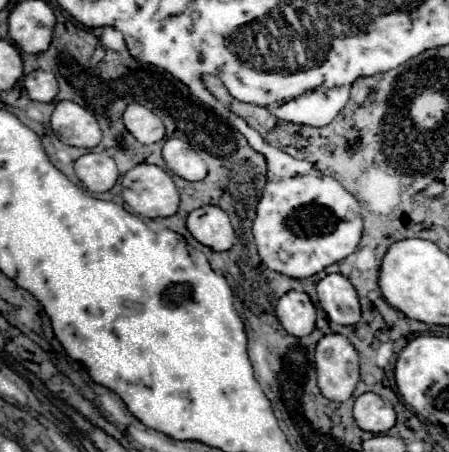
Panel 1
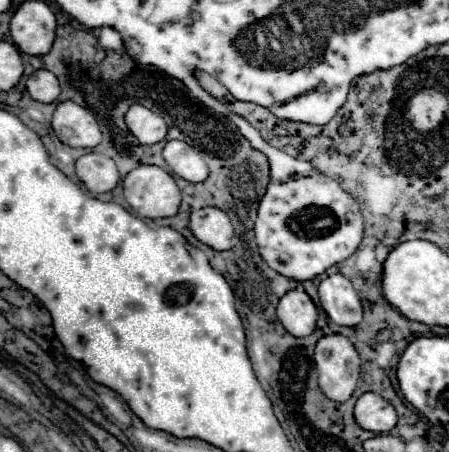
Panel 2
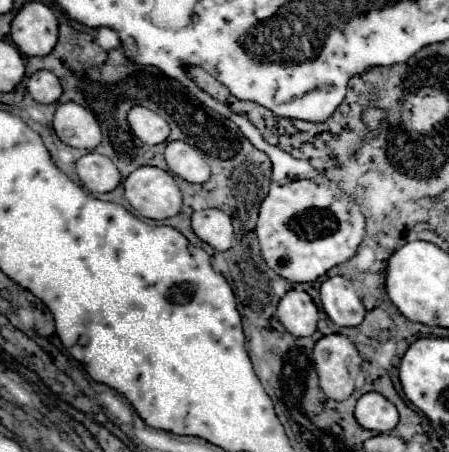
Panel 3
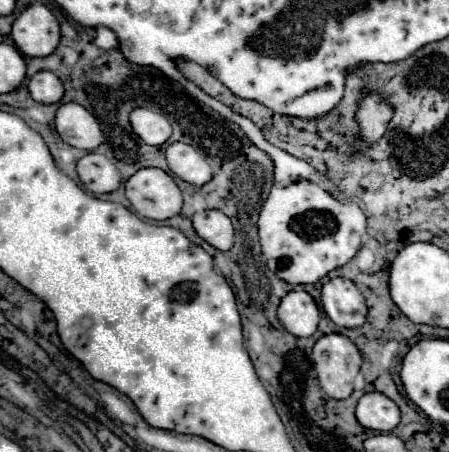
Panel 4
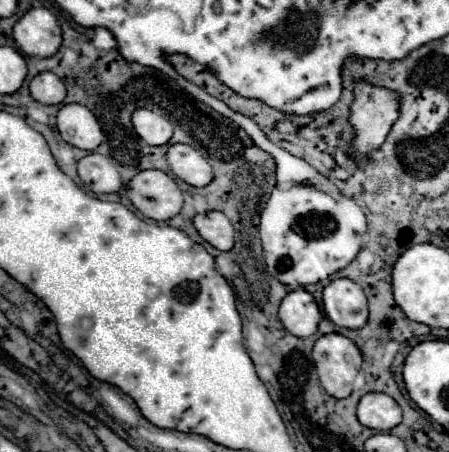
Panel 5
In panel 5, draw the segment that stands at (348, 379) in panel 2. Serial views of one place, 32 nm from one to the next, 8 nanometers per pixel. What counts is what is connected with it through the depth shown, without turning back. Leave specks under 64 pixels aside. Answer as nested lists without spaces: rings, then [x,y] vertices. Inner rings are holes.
[[[342,334],[320,336],[312,350],[312,360],[322,388],[332,398],[348,398],[362,366],[362,354],[356,344]]]

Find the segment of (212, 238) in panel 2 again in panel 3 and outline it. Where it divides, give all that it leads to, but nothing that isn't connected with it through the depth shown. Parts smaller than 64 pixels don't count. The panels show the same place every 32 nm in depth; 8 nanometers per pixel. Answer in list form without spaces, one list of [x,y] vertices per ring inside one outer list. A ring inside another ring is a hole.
[[[206,208],[192,214],[192,230],[194,234],[210,244],[214,250],[230,250],[234,230],[230,216],[220,212],[218,208]]]

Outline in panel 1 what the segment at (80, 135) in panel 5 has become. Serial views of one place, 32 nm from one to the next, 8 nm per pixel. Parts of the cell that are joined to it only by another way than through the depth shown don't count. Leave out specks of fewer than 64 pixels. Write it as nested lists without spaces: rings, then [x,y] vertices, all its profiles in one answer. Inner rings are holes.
[[[62,100],[56,104],[50,126],[60,142],[68,146],[82,146],[92,148],[102,140],[100,126],[96,118],[82,106],[70,100]]]

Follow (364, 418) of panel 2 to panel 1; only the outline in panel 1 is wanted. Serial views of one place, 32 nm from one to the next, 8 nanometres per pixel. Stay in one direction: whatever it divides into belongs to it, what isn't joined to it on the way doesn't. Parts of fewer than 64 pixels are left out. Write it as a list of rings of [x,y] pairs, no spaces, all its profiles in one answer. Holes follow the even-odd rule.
[[[366,392],[354,402],[354,420],[362,430],[372,434],[388,432],[396,422],[394,408],[374,392]]]

